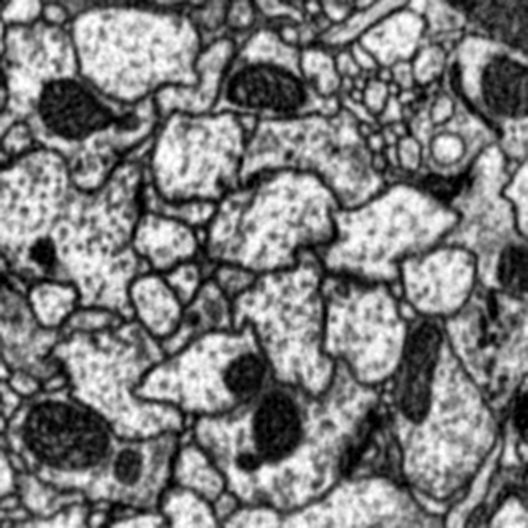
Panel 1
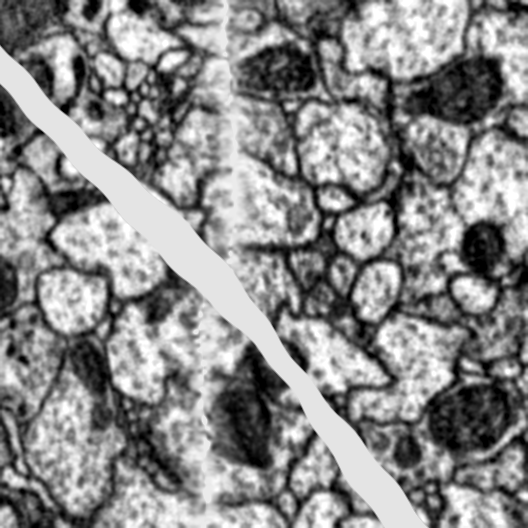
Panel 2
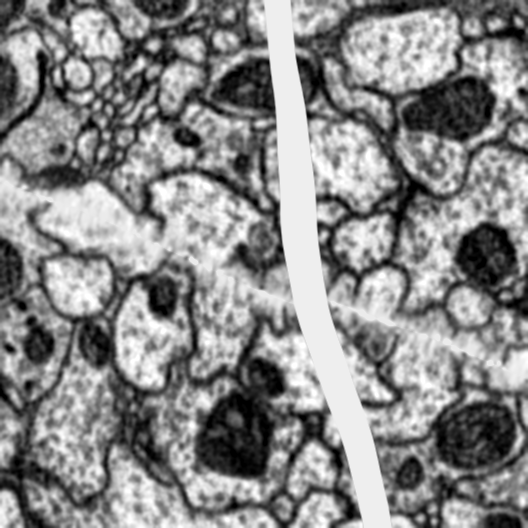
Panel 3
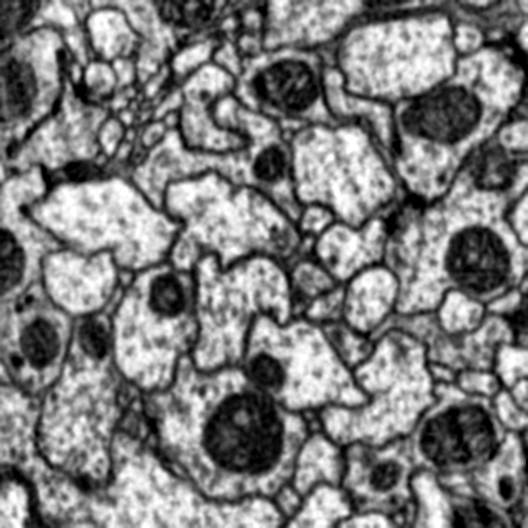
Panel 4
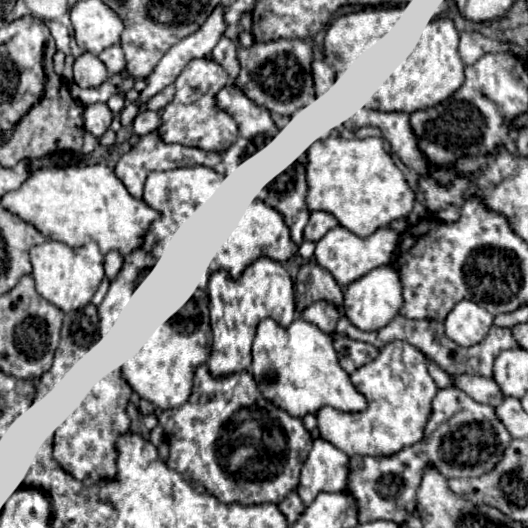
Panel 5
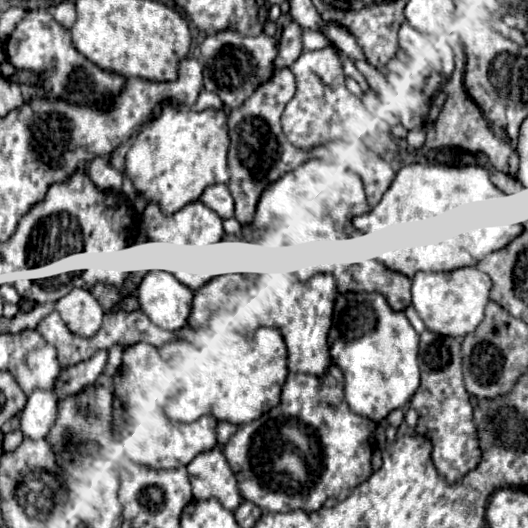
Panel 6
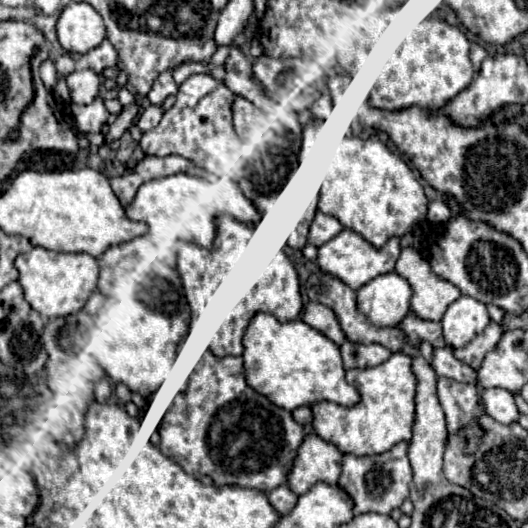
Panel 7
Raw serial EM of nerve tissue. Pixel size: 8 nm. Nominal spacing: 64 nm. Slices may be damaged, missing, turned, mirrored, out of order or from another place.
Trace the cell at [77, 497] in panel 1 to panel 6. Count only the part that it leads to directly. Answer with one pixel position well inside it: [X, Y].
[32, 491]

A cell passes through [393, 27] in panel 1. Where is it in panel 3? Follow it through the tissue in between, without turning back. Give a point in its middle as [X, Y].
[96, 33]

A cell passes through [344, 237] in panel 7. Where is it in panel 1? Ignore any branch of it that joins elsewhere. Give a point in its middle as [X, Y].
[162, 240]

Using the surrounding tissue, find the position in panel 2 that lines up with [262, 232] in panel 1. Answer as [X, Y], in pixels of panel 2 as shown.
[276, 213]

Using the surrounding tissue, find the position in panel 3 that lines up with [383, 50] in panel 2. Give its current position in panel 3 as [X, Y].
[376, 64]

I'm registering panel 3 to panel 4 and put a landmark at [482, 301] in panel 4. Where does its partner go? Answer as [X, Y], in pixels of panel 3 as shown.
[488, 297]

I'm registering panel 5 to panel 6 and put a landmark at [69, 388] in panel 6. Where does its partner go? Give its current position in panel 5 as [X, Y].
[477, 395]

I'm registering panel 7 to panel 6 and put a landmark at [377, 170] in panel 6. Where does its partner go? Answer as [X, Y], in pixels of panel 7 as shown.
[127, 176]

